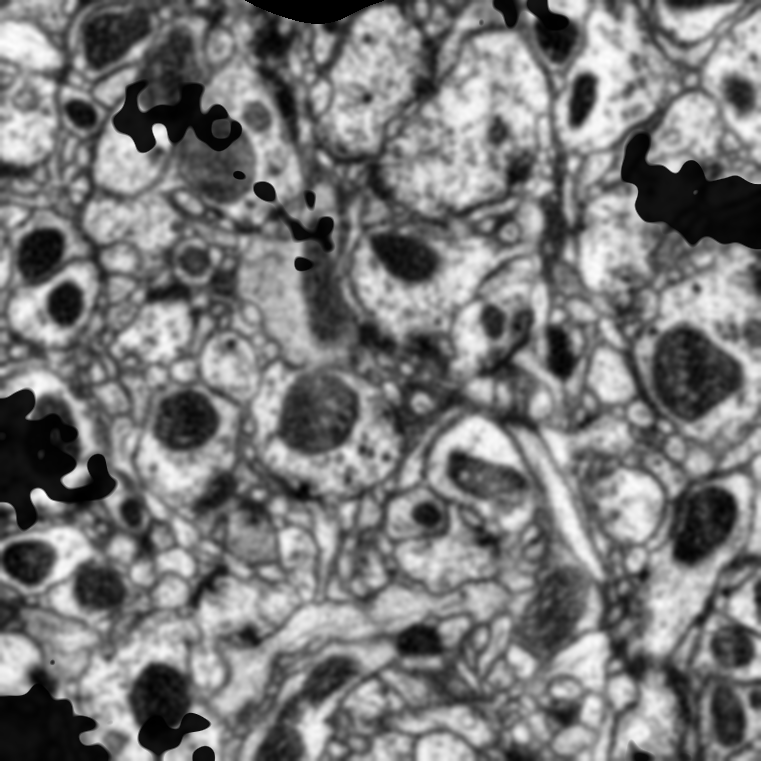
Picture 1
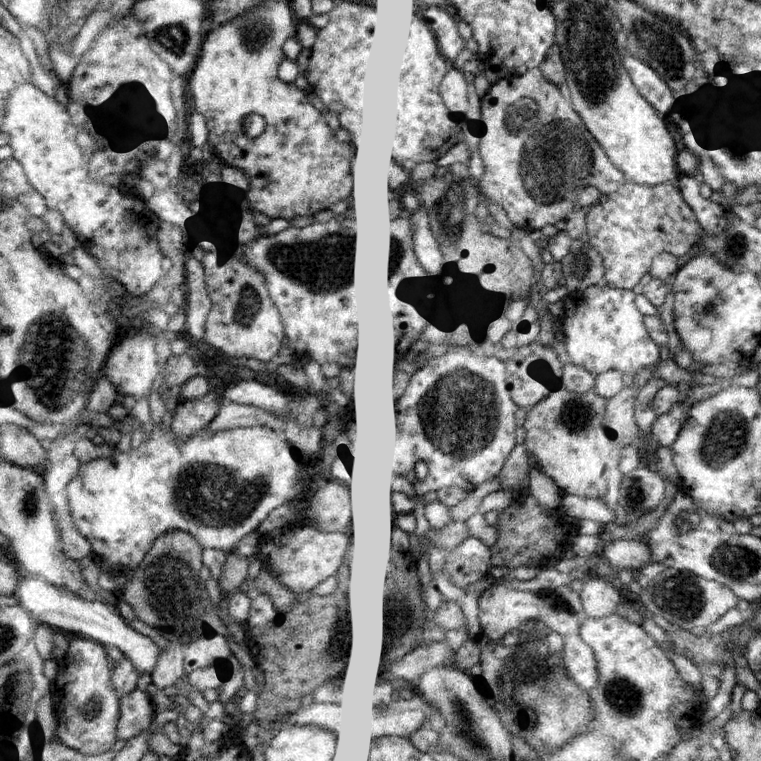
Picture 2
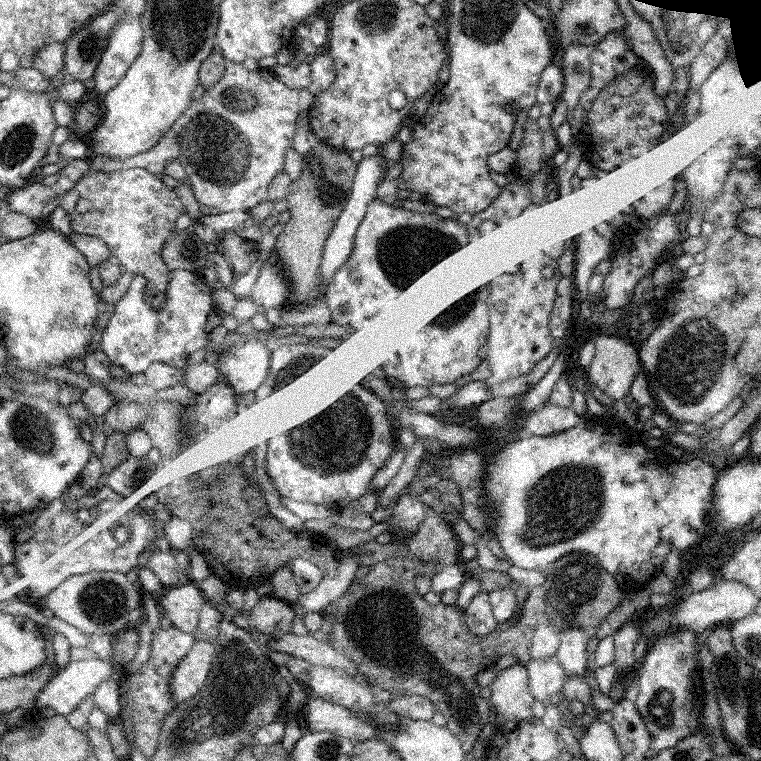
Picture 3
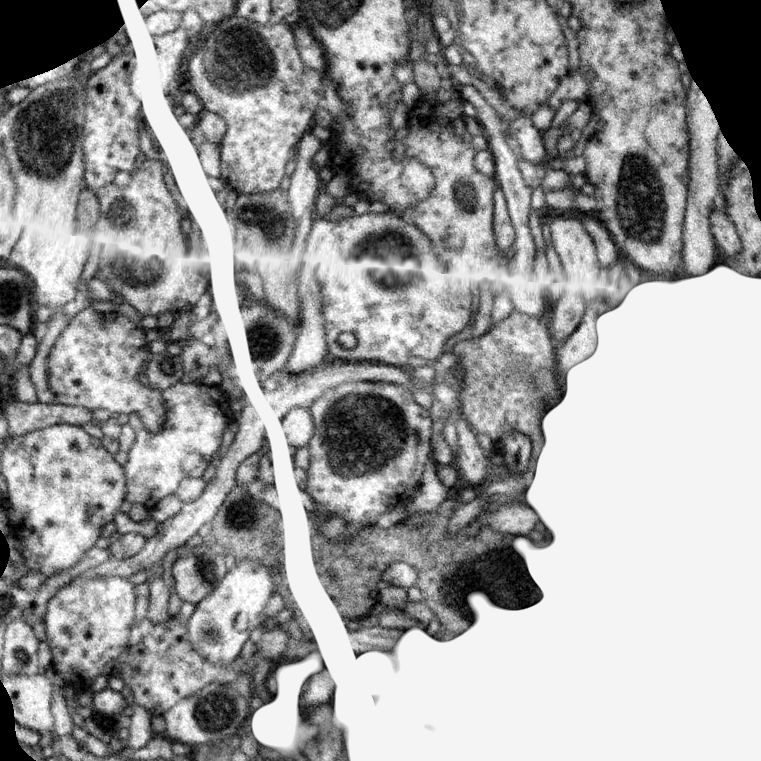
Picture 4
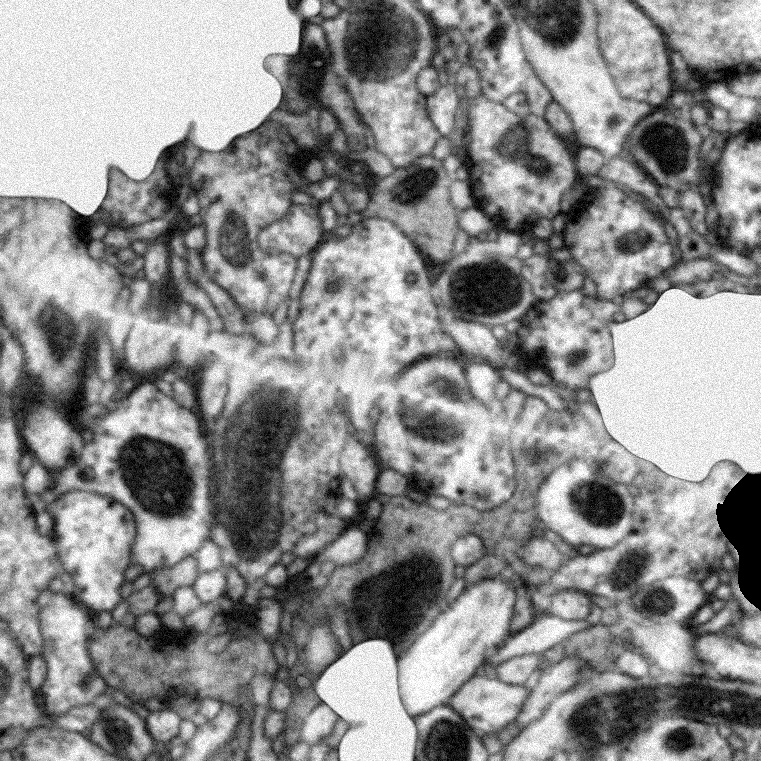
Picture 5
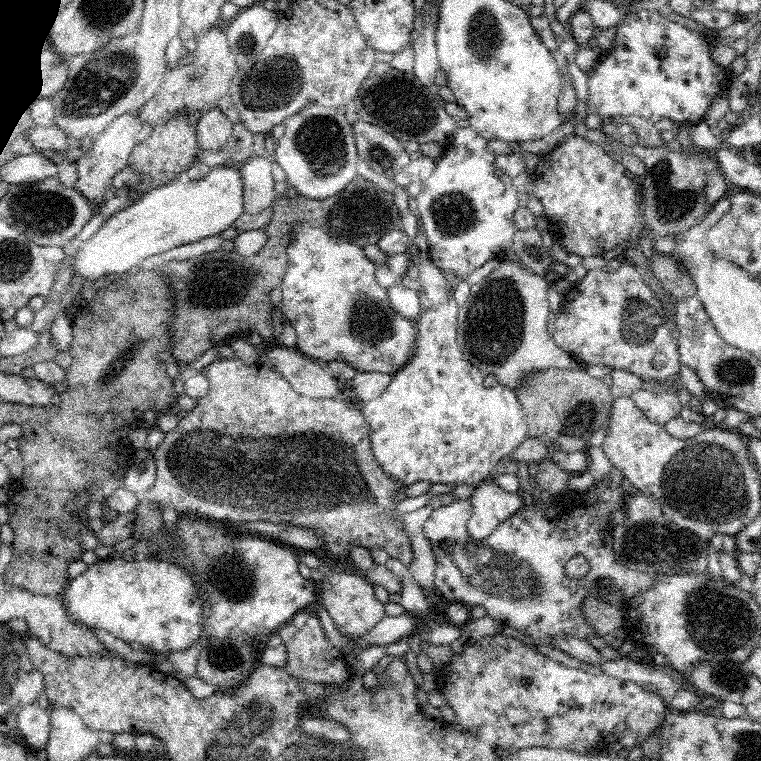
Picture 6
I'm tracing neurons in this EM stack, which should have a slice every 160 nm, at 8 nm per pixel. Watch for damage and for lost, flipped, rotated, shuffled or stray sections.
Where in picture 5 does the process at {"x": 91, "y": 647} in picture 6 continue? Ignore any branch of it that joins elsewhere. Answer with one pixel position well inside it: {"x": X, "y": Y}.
{"x": 71, "y": 682}

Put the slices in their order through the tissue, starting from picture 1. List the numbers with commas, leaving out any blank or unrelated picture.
1, 2, 3, 4, 5, 6

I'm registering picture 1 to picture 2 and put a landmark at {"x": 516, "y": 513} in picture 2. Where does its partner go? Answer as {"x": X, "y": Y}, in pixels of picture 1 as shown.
{"x": 252, "y": 512}

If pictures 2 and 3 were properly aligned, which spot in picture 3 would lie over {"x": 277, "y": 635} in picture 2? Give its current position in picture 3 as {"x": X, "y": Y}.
{"x": 462, "y": 644}

